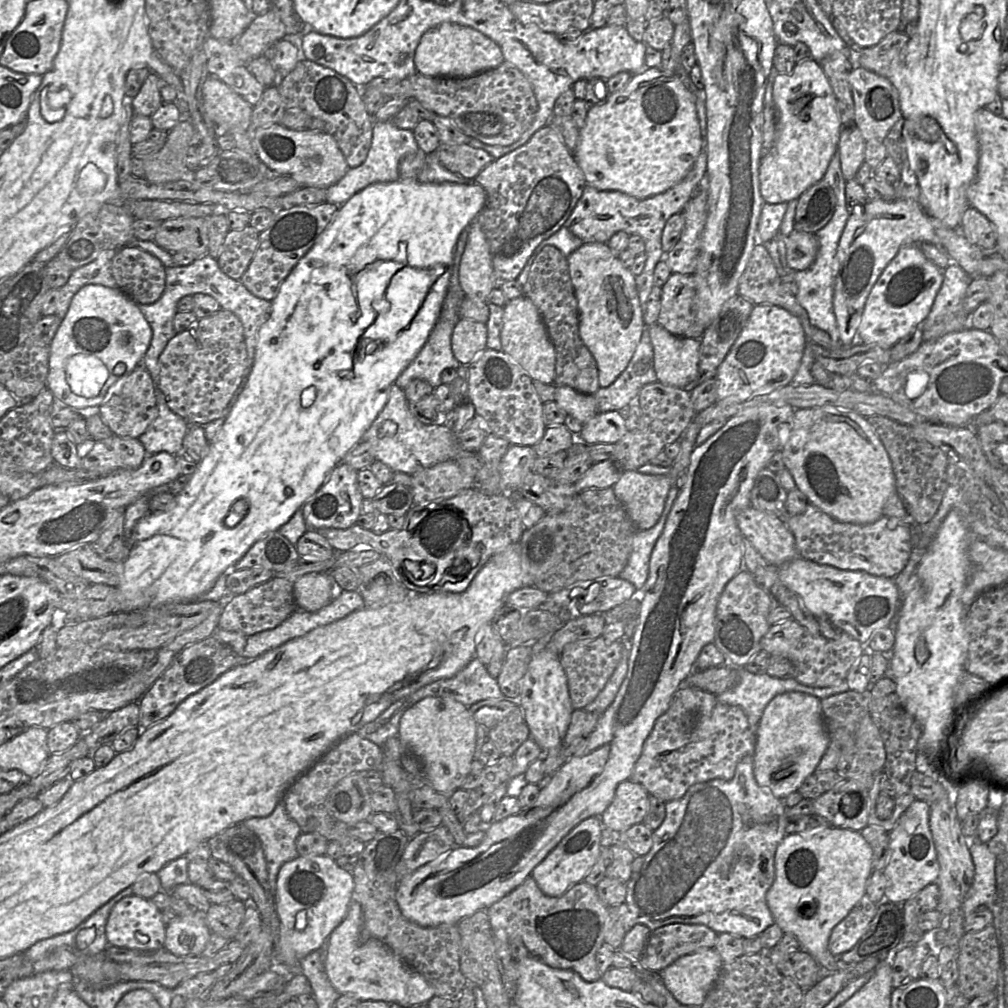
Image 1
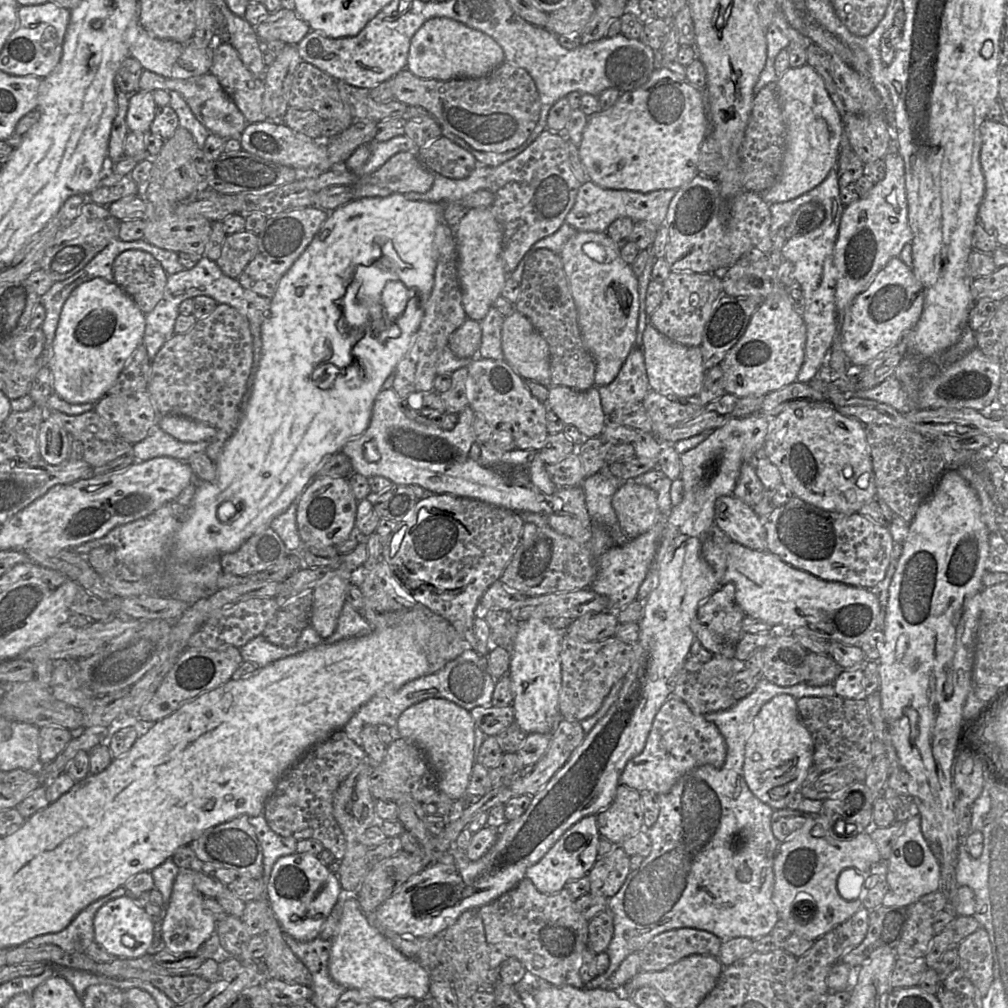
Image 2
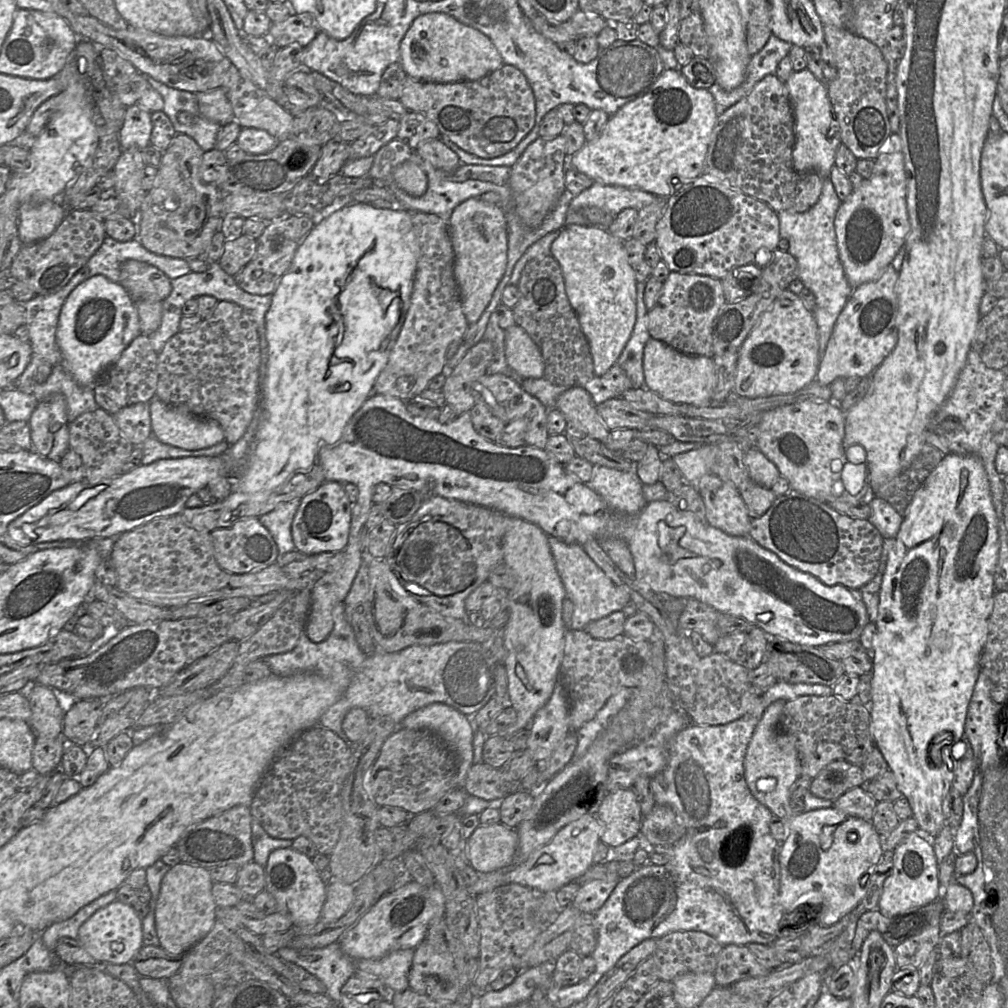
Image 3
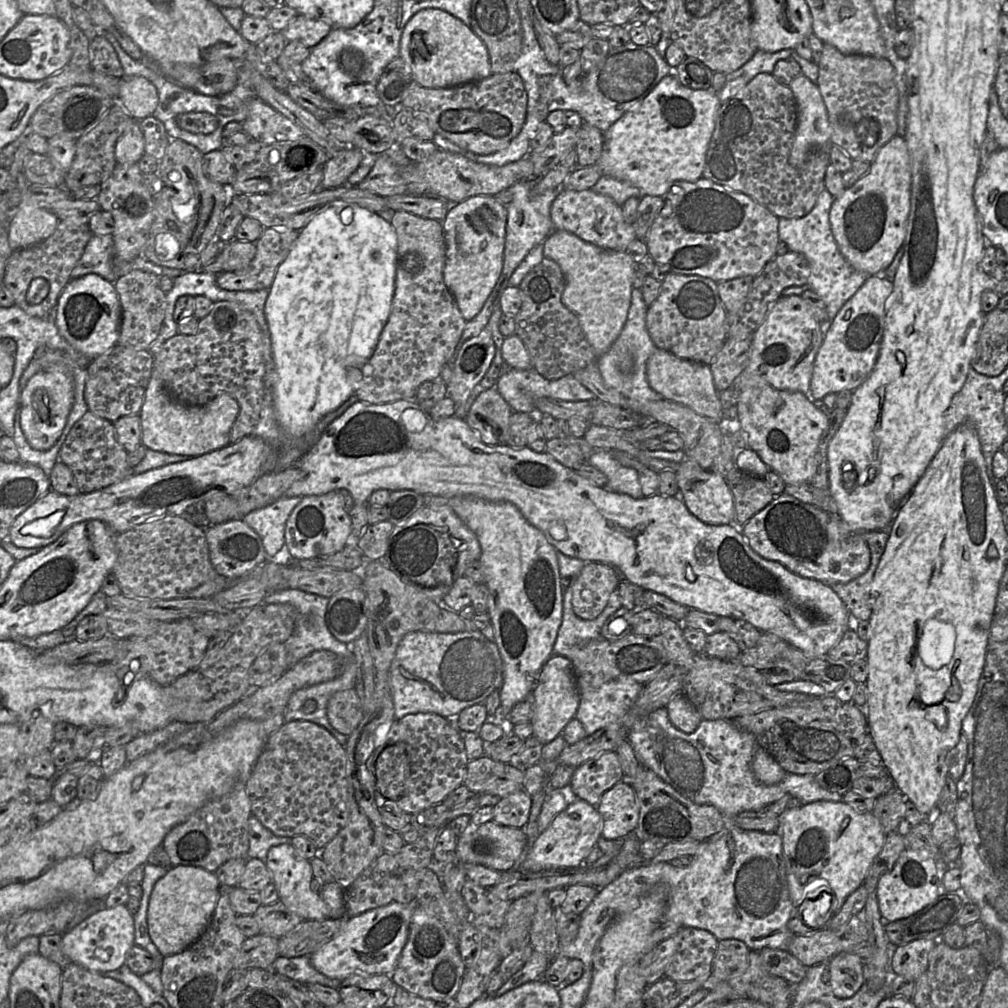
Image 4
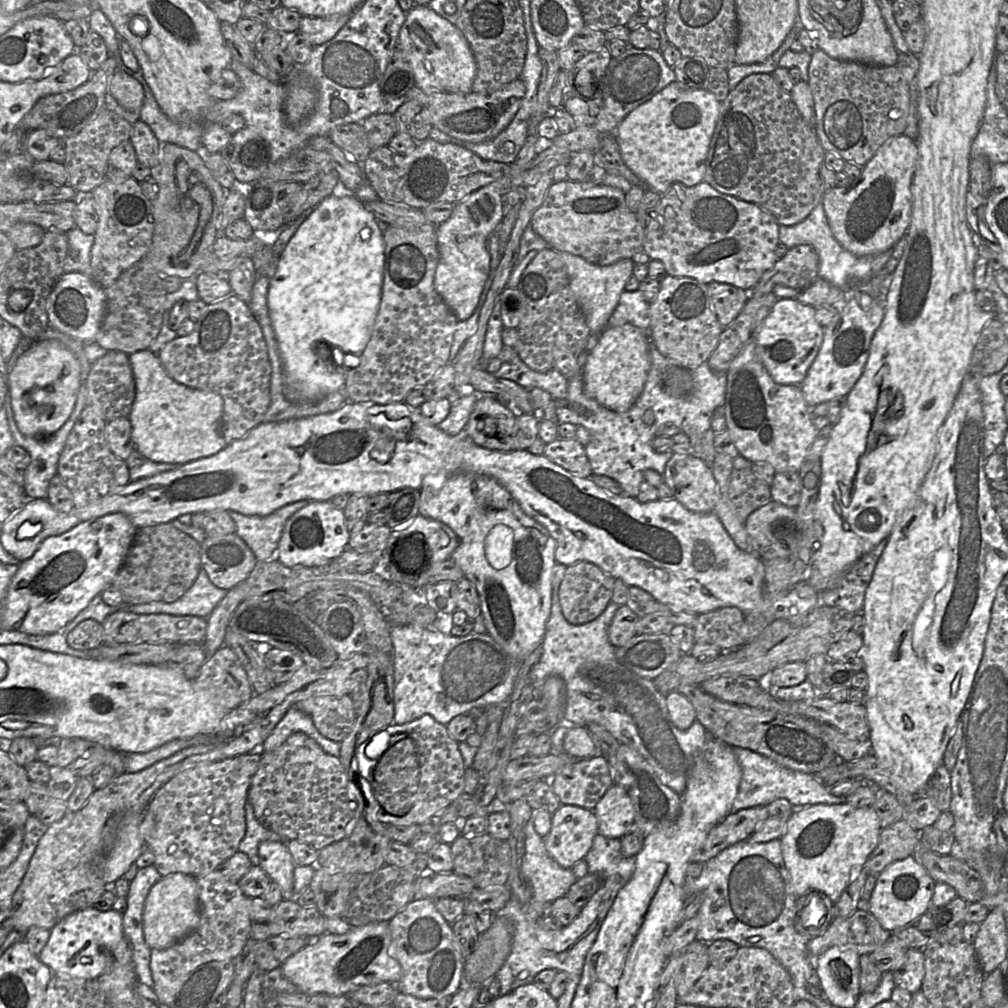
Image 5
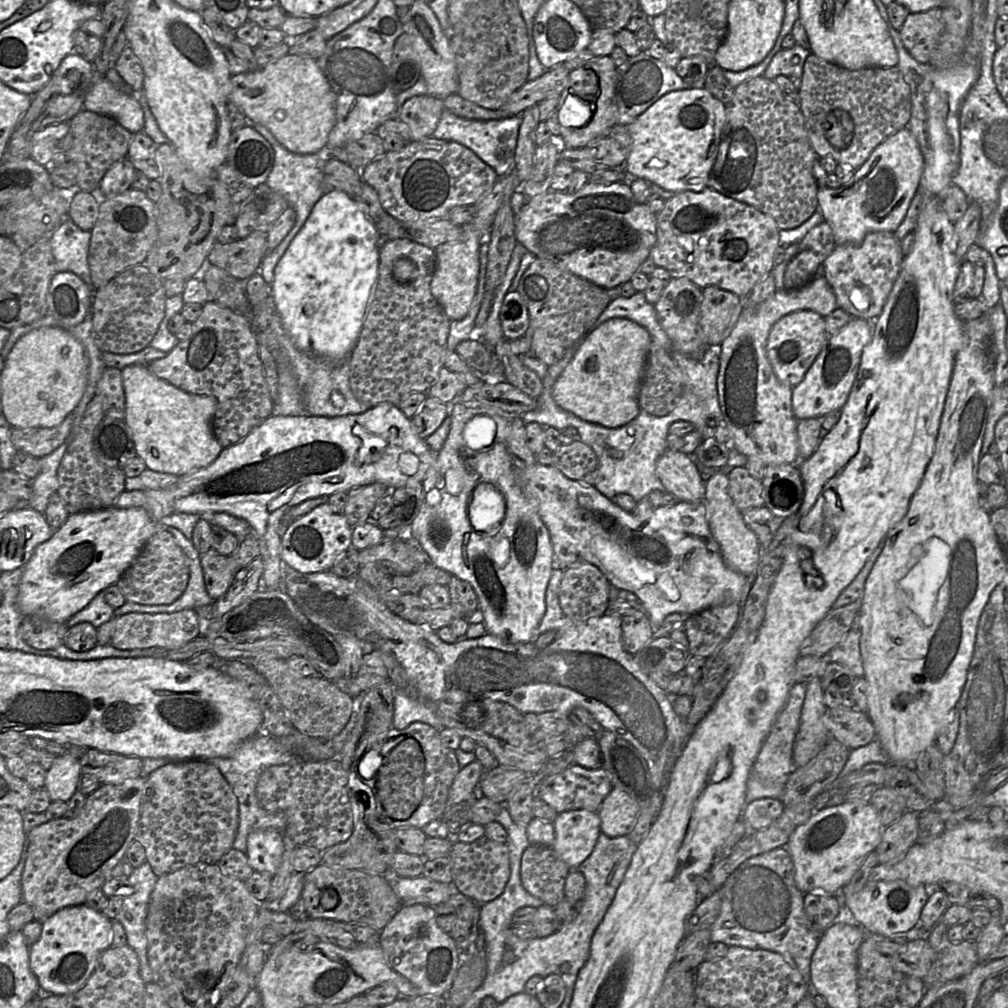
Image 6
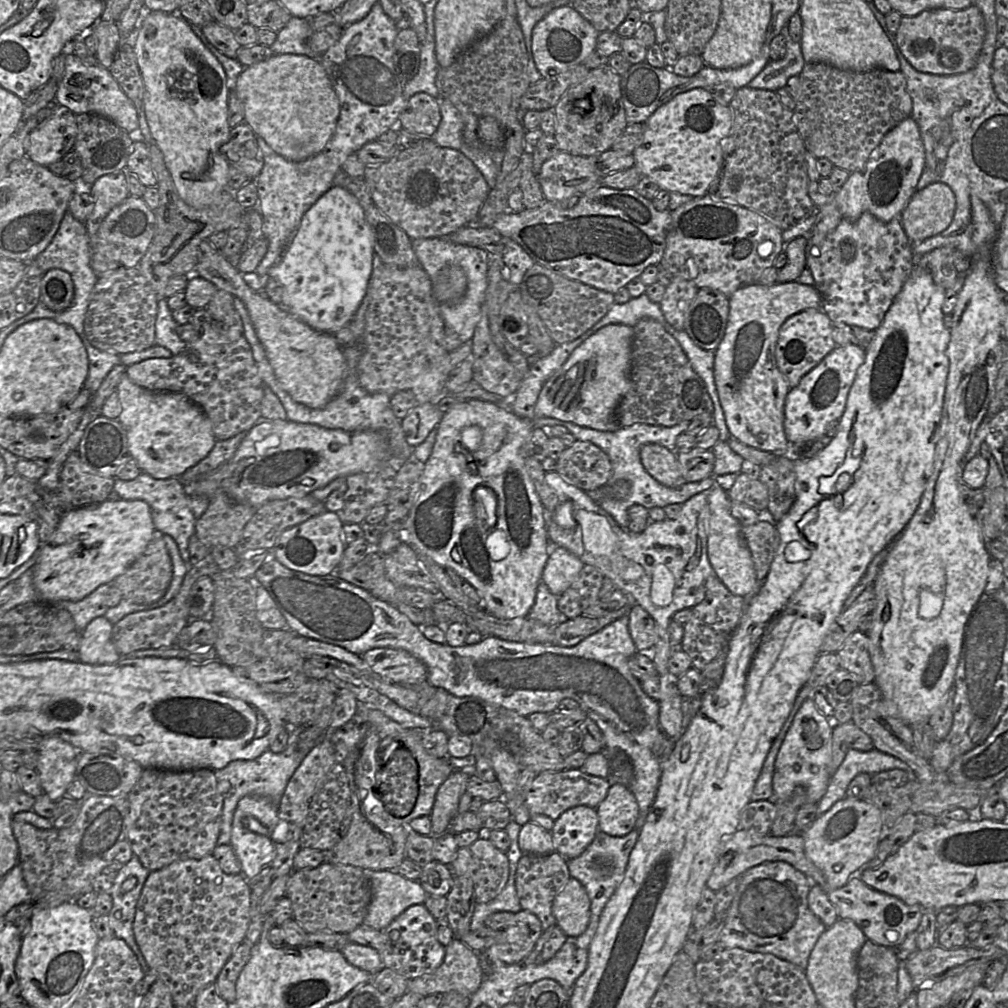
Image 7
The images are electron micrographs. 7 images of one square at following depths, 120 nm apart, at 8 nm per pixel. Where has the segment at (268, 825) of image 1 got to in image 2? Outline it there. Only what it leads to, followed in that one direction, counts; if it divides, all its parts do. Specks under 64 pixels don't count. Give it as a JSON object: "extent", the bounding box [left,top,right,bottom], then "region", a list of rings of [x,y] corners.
{"extent":[249,814,297,897],"region":[[[263,814],[249,817],[257,839],[261,845],[263,855],[264,895],[266,897],[267,881],[274,863],[278,858],[296,853],[297,840],[276,834],[268,826]]]}

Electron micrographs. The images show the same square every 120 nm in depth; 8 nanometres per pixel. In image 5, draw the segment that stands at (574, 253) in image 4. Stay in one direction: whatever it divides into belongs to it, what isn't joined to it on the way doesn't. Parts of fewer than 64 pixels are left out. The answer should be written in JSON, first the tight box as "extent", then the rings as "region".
{"extent":[558,251,634,333],"region":[[[558,251],[558,256],[566,266],[570,279],[570,288],[585,316],[590,331],[592,333],[602,333],[618,305],[628,279],[632,276],[634,269],[633,260],[626,258],[612,265],[598,266],[568,252]]]}

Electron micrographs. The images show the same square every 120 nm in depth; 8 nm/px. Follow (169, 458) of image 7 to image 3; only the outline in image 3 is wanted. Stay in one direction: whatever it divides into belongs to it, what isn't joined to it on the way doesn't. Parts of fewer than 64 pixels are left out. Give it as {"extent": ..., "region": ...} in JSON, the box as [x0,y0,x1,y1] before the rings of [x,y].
{"extent":[149,397,225,450],"region":[[[156,397],[149,402],[149,410],[152,436],[164,444],[200,450],[225,441],[223,429],[215,420],[167,405]]]}

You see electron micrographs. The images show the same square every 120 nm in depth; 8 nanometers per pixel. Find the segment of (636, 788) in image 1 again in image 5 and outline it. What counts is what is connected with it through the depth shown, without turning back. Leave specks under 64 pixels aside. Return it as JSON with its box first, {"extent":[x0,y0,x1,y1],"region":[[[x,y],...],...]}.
{"extent":[593,784,635,839],"region":[[[613,784],[593,809],[598,820],[598,833],[620,839],[635,822],[635,809],[626,790]]]}

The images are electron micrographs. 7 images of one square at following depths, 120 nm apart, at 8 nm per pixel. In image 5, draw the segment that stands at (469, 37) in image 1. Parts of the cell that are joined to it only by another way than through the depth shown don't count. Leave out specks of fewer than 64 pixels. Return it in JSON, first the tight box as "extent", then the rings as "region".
{"extent":[399,5,477,93],"region":[[[415,5],[406,16],[399,35],[400,47],[406,54],[415,85],[426,93],[469,93],[476,75],[477,65],[463,33],[428,5]]]}

